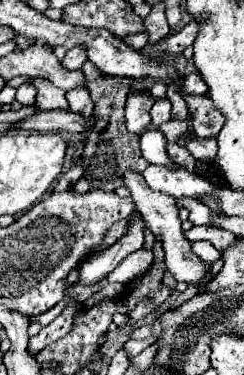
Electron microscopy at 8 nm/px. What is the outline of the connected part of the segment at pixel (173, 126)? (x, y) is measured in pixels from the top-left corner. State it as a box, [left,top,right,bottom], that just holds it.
[160,120,188,142]

